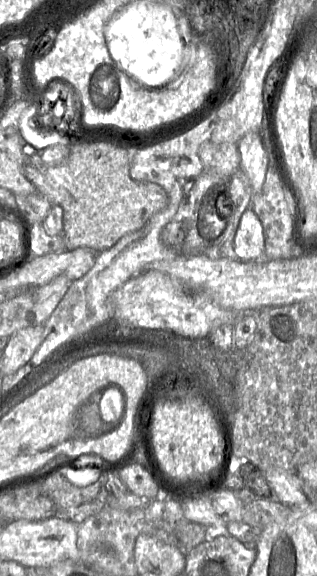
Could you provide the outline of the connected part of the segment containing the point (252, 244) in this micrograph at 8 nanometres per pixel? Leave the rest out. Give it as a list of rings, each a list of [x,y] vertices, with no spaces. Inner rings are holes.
[[[251,207],[241,216],[234,238],[235,257],[241,261],[265,259],[265,234],[262,224]]]

